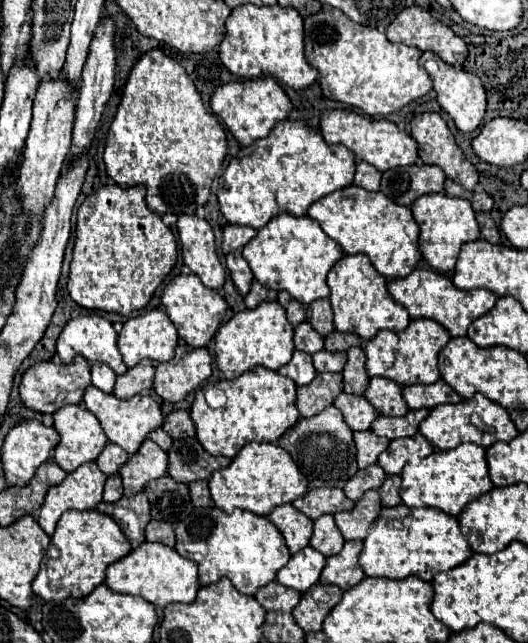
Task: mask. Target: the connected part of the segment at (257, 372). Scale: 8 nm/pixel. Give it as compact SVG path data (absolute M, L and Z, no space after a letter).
M264 367L246 371L240 377L228 381L224 393L228 397L228 403L220 409L208 407L204 391L196 393L196 399L190 407L190 417L196 427L196 437L202 443L202 447L212 455L224 455L232 459L250 441L274 443L300 417L298 409L294 407L296 383Z

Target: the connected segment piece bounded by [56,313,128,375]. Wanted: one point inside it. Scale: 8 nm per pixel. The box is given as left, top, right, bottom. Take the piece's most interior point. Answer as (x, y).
(93, 336)

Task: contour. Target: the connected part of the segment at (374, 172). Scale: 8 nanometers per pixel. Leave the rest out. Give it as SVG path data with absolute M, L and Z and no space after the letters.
M358 161L352 183L358 185L358 187L364 187L364 189L370 189L370 191L378 191L378 187L380 187L380 177L382 177L382 173L380 173L376 167L372 167L370 163Z

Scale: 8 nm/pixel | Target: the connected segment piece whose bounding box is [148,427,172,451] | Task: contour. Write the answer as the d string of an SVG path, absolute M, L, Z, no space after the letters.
M158 427L158 429L152 429L150 431L150 435L148 435L156 445L160 445L164 451L168 451L170 449L170 445L172 445L172 437L162 429L162 427Z

